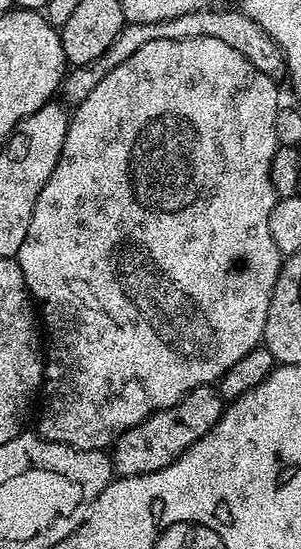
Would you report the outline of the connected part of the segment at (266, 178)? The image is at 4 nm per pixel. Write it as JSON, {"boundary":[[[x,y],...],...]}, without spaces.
{"boundary":[[[218,38],[155,40],[146,42],[146,46],[142,46],[142,50],[130,54],[130,58],[126,58],[126,62],[122,62],[122,66],[114,66],[114,70],[110,70],[110,74],[106,74],[106,78],[102,78],[102,82],[98,82],[98,86],[94,86],[92,93],[86,97],[86,102],[75,105],[68,122],[66,142],[62,142],[62,154],[58,158],[58,166],[54,166],[54,174],[50,174],[46,186],[42,186],[42,194],[38,194],[38,202],[34,202],[34,214],[30,218],[28,240],[22,242],[18,257],[19,266],[28,287],[28,294],[38,309],[38,316],[42,321],[42,332],[46,337],[44,382],[42,395],[38,400],[38,411],[35,413],[35,416],[37,415],[35,431],[43,440],[74,446],[78,450],[99,452],[107,449],[115,444],[116,437],[121,432],[138,426],[144,419],[153,416],[156,412],[174,406],[190,390],[201,388],[207,384],[215,385],[222,378],[222,374],[226,374],[226,370],[230,370],[230,366],[234,366],[234,362],[246,358],[246,354],[250,354],[250,350],[261,347],[266,330],[266,314],[270,310],[270,298],[274,286],[278,282],[282,263],[278,246],[274,246],[274,238],[270,234],[270,210],[274,210],[278,199],[276,187],[272,181],[272,159],[278,147],[276,123],[282,107],[276,83],[277,81],[273,77],[262,74],[262,70],[258,70],[250,61],[242,58],[242,54],[238,54],[238,50],[230,50],[230,46],[226,46],[226,42],[218,42]]]}

